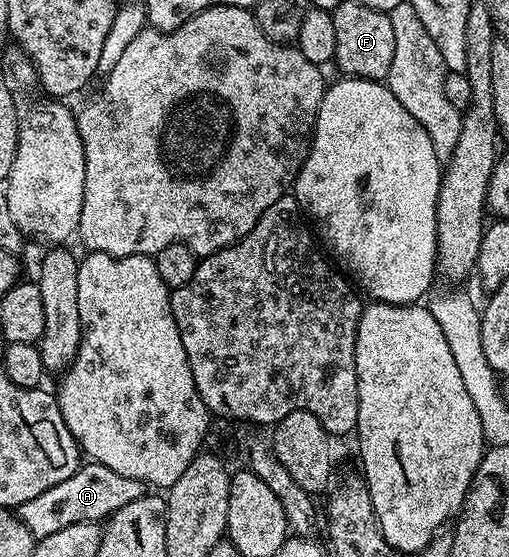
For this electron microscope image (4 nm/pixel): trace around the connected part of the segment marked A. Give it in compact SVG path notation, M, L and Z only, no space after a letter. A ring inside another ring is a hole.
M89 461L77 468L70 480L62 480L62 484L46 488L46 492L34 496L34 500L26 500L26 504L18 507L18 517L32 537L39 540L62 528L70 528L70 524L75 522L103 523L114 512L118 512L118 508L126 508L126 504L143 498L145 493L143 482L118 476L118 472L110 472L110 468Z

